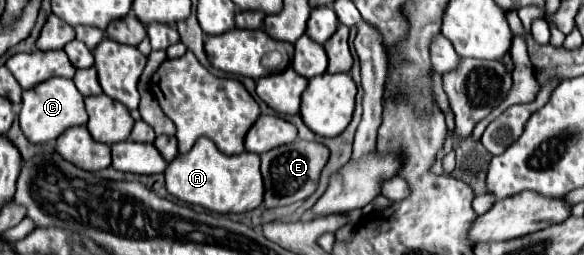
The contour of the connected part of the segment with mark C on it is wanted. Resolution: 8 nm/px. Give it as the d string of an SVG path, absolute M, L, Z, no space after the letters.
M49 78L31 90L23 92L23 108L19 112L19 122L25 138L33 144L43 144L49 140L57 140L67 128L87 124L87 112L83 106L83 96L73 84L73 80L65 78Z

